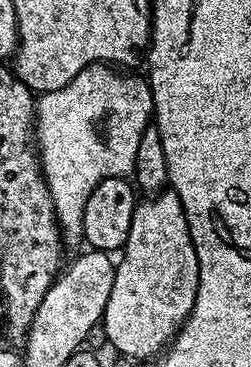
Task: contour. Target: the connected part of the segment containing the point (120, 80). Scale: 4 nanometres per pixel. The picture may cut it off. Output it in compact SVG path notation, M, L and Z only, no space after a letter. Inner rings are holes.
M92 64L67 86L59 90L40 93L35 104L35 147L39 153L41 172L53 199L53 212L66 241L82 239L83 210L87 210L87 198L91 190L107 178L128 177L135 166L135 154L139 150L139 138L153 120L153 91L144 75L128 76L128 71L118 70L108 64Z

